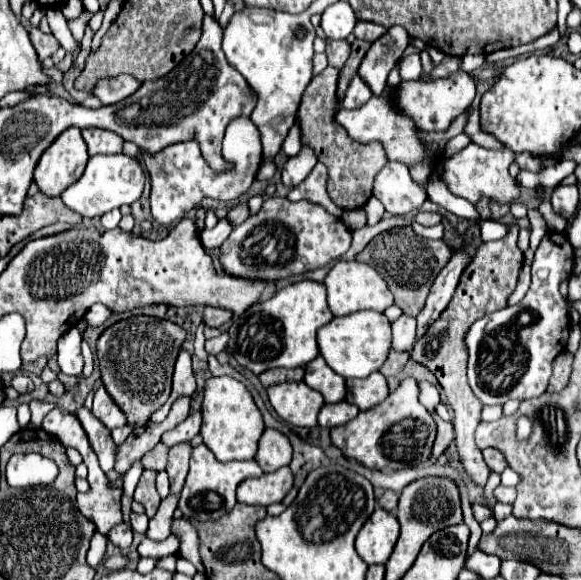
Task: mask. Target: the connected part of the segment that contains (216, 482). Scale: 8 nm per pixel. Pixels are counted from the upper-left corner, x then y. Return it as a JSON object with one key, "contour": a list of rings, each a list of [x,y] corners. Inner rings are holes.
{"contour":[[[195,443],[193,447],[193,455],[191,455],[191,469],[185,481],[185,487],[181,491],[181,501],[179,501],[179,509],[185,517],[195,517],[199,521],[209,521],[209,519],[219,519],[221,515],[229,513],[237,499],[235,499],[235,489],[241,481],[249,479],[249,477],[259,477],[263,475],[263,469],[259,467],[259,463],[255,459],[249,461],[227,461],[221,463],[215,459],[215,455],[211,453],[211,449],[207,449],[203,443]]]}

